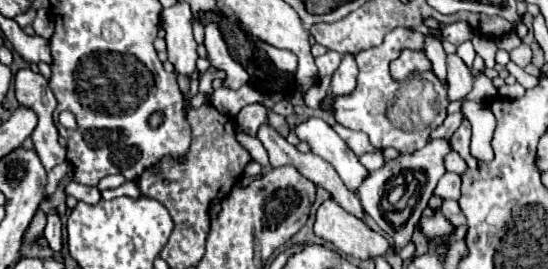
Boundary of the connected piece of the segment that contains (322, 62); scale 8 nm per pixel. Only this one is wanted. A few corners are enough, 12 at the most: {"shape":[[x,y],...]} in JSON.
{"shape":[[326,51],[316,59],[320,75],[338,69],[340,53]]}

